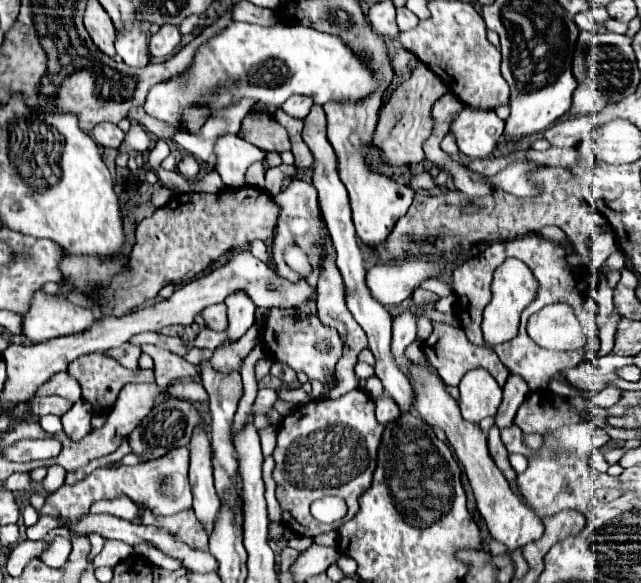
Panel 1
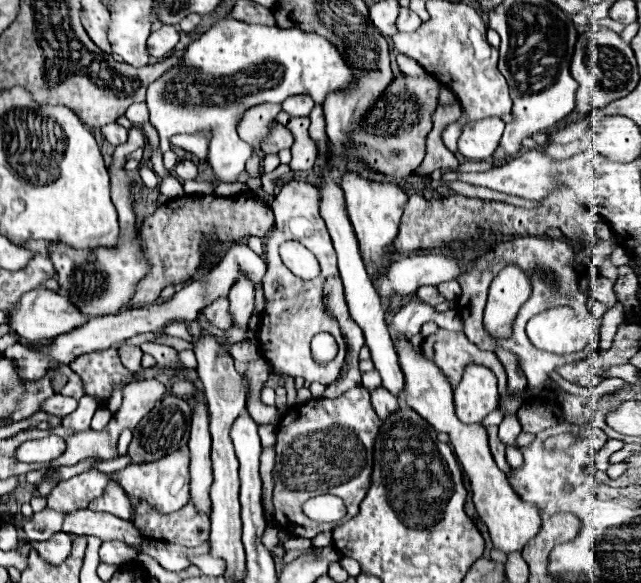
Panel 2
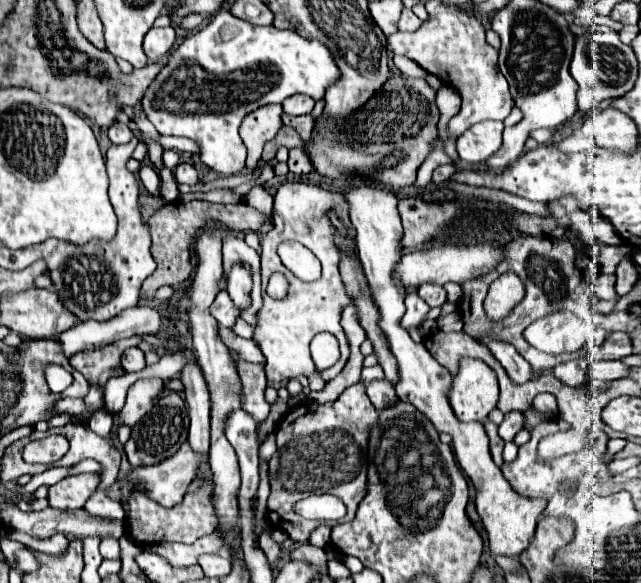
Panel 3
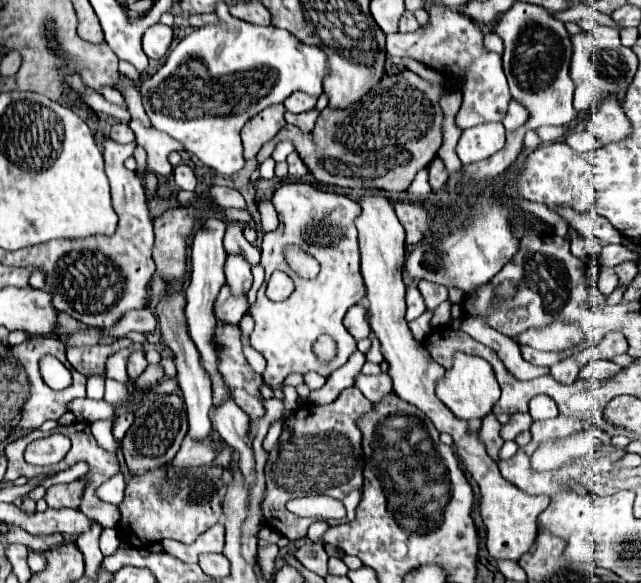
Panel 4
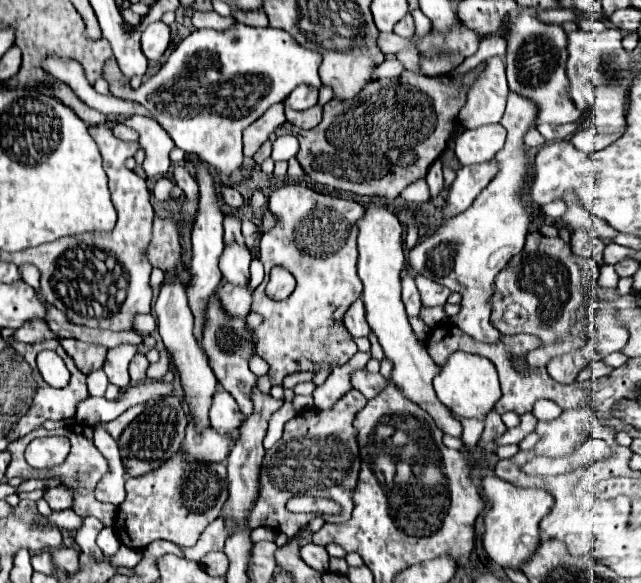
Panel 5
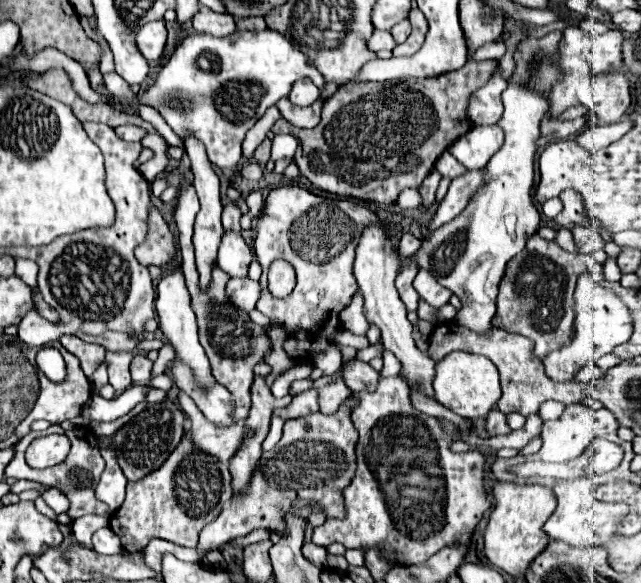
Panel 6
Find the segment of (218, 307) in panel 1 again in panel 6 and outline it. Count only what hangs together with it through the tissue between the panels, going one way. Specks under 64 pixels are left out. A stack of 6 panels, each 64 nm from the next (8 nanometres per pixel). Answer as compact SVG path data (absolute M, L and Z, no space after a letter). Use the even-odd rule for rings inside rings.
M232 278L226 284L226 296L236 310L250 312L254 310L256 300L260 296L260 284L252 282L250 278Z

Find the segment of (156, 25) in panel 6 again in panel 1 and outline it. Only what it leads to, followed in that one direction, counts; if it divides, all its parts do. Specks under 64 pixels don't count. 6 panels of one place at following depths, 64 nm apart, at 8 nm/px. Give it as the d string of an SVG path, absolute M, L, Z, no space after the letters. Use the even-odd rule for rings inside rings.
M162 26L158 34L154 34L150 38L150 54L154 58L160 58L160 56L168 56L174 52L174 48L180 44L180 30L176 26Z

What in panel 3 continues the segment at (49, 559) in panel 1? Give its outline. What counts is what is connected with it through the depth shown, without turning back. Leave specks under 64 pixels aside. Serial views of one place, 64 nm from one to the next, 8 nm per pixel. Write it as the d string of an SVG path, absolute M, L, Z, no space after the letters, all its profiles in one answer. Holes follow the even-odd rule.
M56 534L56 536L52 536L52 538L48 538L48 540L44 540L44 542L38 542L38 540L30 540L30 546L40 546L40 552L42 554L64 554L66 550L68 550L68 538L64 536L64 534Z

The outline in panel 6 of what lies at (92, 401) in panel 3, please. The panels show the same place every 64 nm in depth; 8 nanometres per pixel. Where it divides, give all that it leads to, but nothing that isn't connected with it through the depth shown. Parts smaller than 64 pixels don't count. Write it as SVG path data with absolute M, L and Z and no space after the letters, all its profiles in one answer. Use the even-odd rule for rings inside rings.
M100 364L100 366L98 366L98 370L90 376L90 384L92 384L92 392L94 392L94 394L98 394L98 390L100 390L102 386L106 386L106 384L108 384L106 364Z

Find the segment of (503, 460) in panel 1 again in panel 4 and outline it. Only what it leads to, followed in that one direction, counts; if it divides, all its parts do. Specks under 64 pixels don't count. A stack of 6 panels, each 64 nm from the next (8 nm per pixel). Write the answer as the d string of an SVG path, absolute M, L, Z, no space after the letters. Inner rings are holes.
M488 414L488 416L482 420L480 438L482 438L482 442L486 444L486 450L488 450L488 454L492 456L492 460L500 462L498 452L500 452L500 448L502 448L504 440L500 438L500 422L496 420L496 416L494 416L494 414Z

